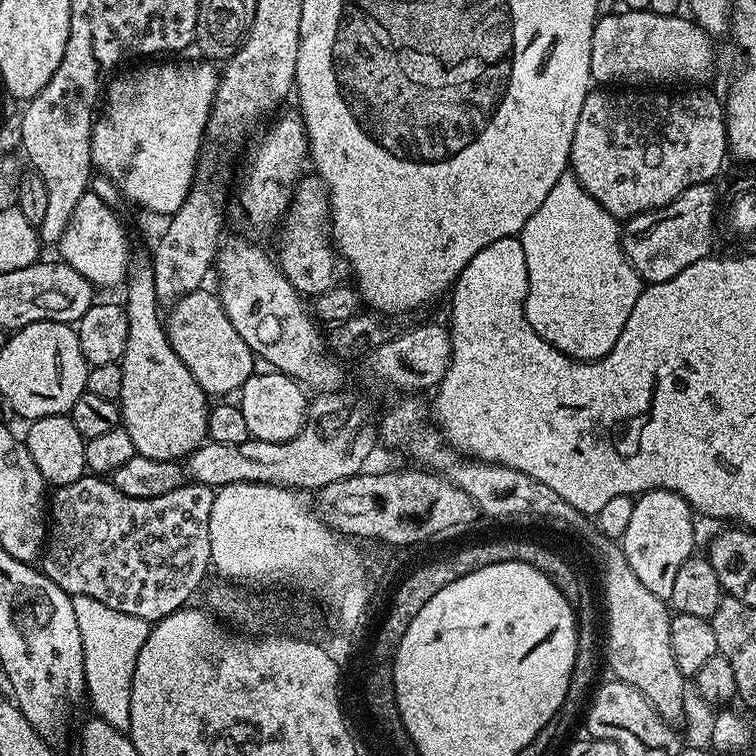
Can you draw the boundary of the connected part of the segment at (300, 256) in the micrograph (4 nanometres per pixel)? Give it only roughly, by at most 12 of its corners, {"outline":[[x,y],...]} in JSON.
{"outline":[[301,179],[278,263],[311,298],[337,287],[328,187]]}

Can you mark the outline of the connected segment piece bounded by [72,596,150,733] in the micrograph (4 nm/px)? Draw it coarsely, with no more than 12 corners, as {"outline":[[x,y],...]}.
{"outline":[[73,596],[86,700],[122,733],[149,621]]}

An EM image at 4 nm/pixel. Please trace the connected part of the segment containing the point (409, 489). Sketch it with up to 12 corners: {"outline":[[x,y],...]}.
{"outline":[[431,470],[371,472],[315,489],[348,536],[420,544],[478,517]]}

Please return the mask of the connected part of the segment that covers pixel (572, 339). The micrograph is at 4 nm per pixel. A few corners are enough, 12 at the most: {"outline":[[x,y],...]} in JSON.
{"outline":[[570,170],[520,231],[534,334],[600,360],[646,287]]}

